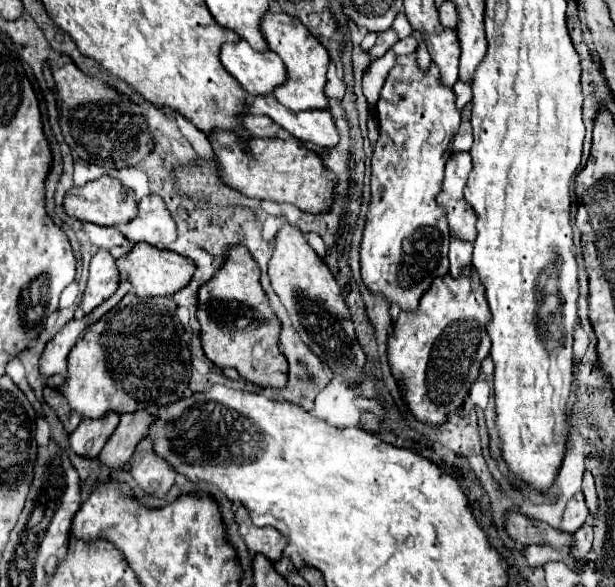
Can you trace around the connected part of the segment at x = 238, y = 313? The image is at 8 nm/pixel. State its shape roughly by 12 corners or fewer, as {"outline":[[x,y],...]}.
{"outline":[[245,245],[199,287],[201,347],[285,387],[279,319]]}

